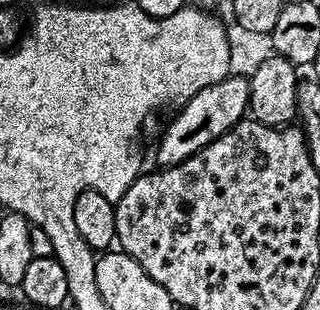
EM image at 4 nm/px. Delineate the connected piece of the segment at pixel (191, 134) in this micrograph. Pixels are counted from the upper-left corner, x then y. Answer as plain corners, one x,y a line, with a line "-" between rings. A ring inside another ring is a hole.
237,73
230,74
229,78
211,85
207,89
199,89
195,97
180,104
177,116
169,123
161,144
157,147
157,159
162,168
174,167
199,153
207,145
211,145
223,133
246,118
249,110
248,78
240,79
-
181,111
181,112
180,112

